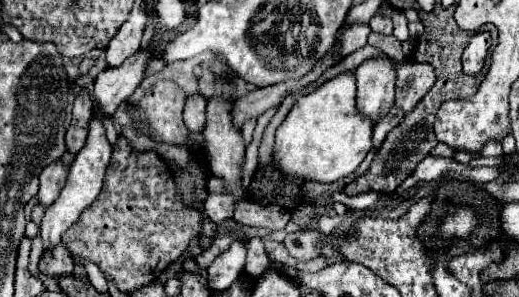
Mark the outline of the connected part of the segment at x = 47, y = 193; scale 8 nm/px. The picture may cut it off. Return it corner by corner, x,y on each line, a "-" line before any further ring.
60,161
44,167
44,171
40,173
40,189
36,195
42,207
50,207
56,201
60,189
64,187
66,173
68,173
68,167
64,167

